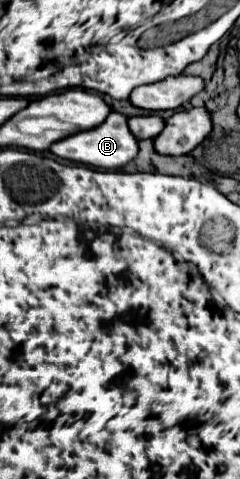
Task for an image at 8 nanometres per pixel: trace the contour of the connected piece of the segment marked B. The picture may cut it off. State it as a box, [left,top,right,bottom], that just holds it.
[49,112,139,170]

